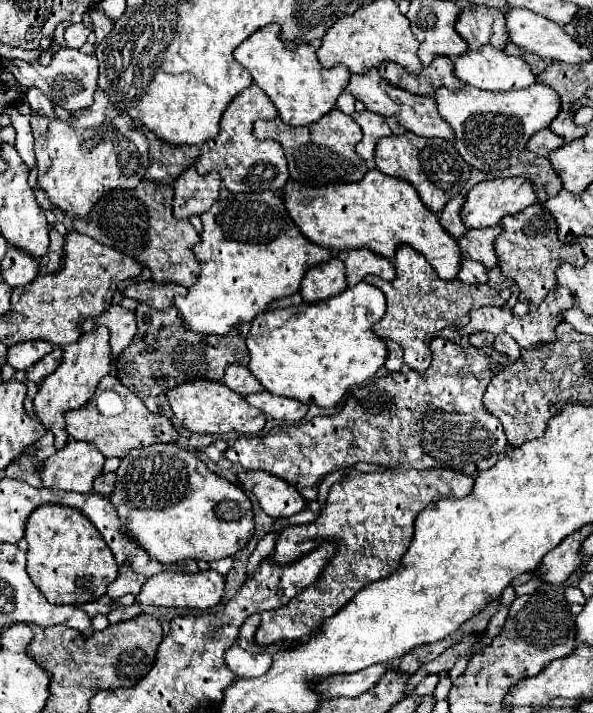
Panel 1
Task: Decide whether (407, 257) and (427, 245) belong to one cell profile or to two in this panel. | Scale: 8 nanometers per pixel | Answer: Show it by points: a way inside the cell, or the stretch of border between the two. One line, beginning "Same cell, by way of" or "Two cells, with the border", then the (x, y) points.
Two cells, with the border (392, 259), (394, 258), (395, 250), (401, 244), (408, 244), (427, 259), (427, 262), (437, 272), (439, 278), (454, 280), (457, 277)

